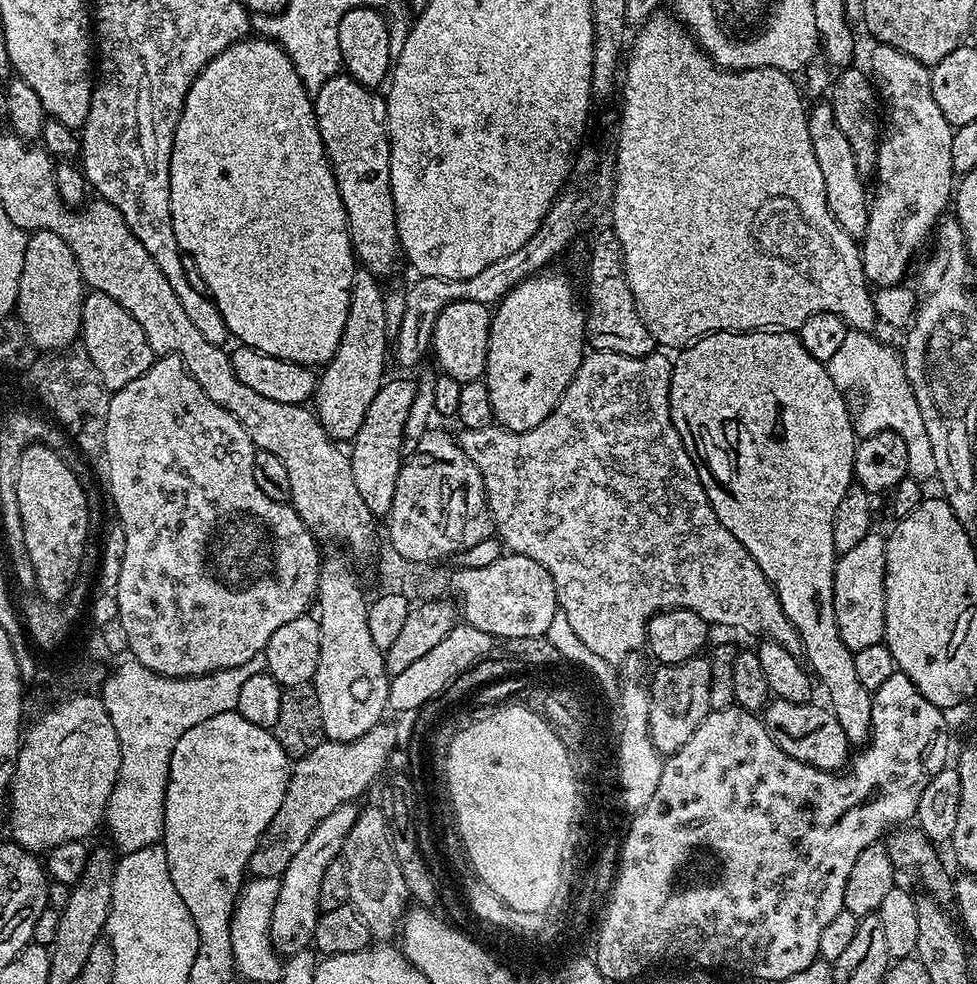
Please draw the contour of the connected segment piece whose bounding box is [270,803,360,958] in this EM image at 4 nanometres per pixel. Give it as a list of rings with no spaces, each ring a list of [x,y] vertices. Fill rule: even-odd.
[[[355,803],[343,804],[334,810],[334,814],[326,814],[326,818],[314,826],[314,834],[310,834],[310,838],[306,838],[306,843],[298,849],[298,854],[294,854],[290,866],[286,866],[278,886],[278,902],[274,902],[274,918],[270,920],[272,944],[281,957],[293,956],[298,950],[312,944],[314,926],[321,914],[318,890],[322,887],[326,866],[341,859],[346,846],[346,834],[354,830],[354,822],[359,816],[360,808]]]

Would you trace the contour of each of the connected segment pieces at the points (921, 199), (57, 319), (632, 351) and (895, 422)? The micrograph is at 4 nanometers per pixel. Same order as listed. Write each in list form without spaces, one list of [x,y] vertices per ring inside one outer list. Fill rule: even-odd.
[[[876,44],[873,47],[872,52],[872,68],[870,67],[870,76],[871,79],[874,81],[874,87],[878,93],[879,99],[882,101],[882,108],[888,111],[888,128],[887,124],[886,127],[883,129],[882,132],[882,139],[878,145],[878,162],[876,163],[876,170],[874,173],[874,181],[876,180],[876,192],[874,188],[874,195],[871,197],[870,200],[870,207],[868,209],[868,225],[866,226],[866,230],[864,231],[862,237],[862,255],[864,257],[864,273],[866,274],[866,278],[870,281],[873,285],[879,286],[881,288],[885,288],[886,286],[890,286],[891,284],[899,284],[901,281],[905,279],[904,275],[908,272],[908,267],[912,264],[912,259],[916,256],[916,251],[919,250],[920,247],[927,245],[929,243],[930,237],[935,233],[937,224],[940,223],[942,217],[945,215],[944,212],[947,210],[949,211],[950,205],[953,203],[954,200],[954,180],[952,184],[952,179],[954,179],[954,173],[952,171],[952,163],[950,162],[950,142],[952,141],[952,133],[954,131],[954,125],[950,122],[946,122],[946,114],[942,114],[941,108],[938,107],[938,102],[934,102],[934,90],[932,89],[932,73],[930,71],[929,65],[923,64],[922,62],[918,62],[914,58],[910,58],[910,54],[902,54],[902,50],[894,50],[894,46],[886,46],[885,44]]]
[[[33,232],[28,238],[28,249],[22,266],[22,278],[18,282],[18,298],[16,299],[15,315],[18,317],[28,340],[37,350],[59,350],[69,347],[80,336],[80,319],[86,295],[86,285],[78,270],[76,256],[70,246],[58,234],[53,232]]]
[[[611,226],[592,240],[592,253],[588,256],[588,304],[586,303],[586,344],[589,349],[627,356],[649,356],[657,351],[656,340],[646,330],[630,282],[624,273],[624,251],[620,249],[618,234]]]
[[[848,331],[842,346],[838,346],[836,353],[825,361],[825,368],[830,378],[834,378],[834,386],[838,386],[840,392],[853,392],[860,399],[860,405],[854,408],[857,433],[861,437],[878,434],[882,430],[898,434],[902,442],[906,442],[909,476],[924,482],[930,476],[930,438],[926,438],[926,430],[920,426],[918,402],[906,378],[901,353],[883,344],[878,337],[871,332]]]

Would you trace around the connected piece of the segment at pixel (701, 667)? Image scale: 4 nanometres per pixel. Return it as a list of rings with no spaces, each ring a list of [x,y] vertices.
[[[707,655],[691,656],[686,662],[659,665],[650,679],[650,738],[659,750],[661,757],[667,758],[682,750],[686,742],[690,742],[690,734],[698,730],[698,726],[714,705],[710,698],[710,678],[714,667],[713,661],[707,660]]]

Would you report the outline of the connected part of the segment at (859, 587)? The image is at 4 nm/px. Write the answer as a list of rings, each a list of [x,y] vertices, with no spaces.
[[[871,530],[856,543],[850,550],[836,557],[834,570],[834,618],[838,622],[838,634],[842,634],[842,642],[853,652],[866,650],[866,646],[874,646],[884,639],[886,630],[886,550],[884,549],[885,537],[879,536],[876,530]]]

